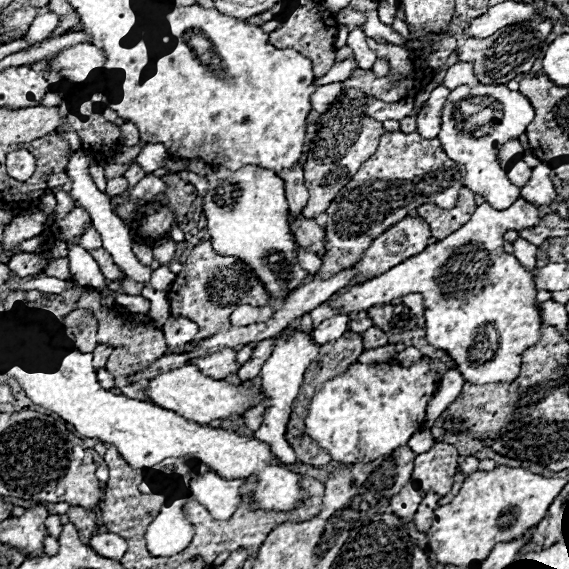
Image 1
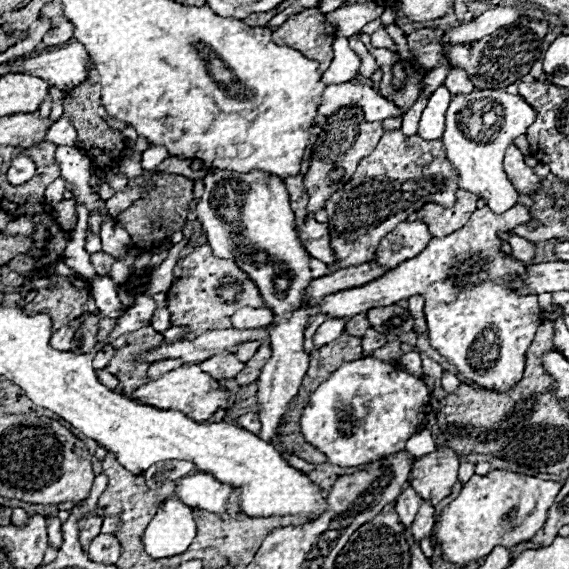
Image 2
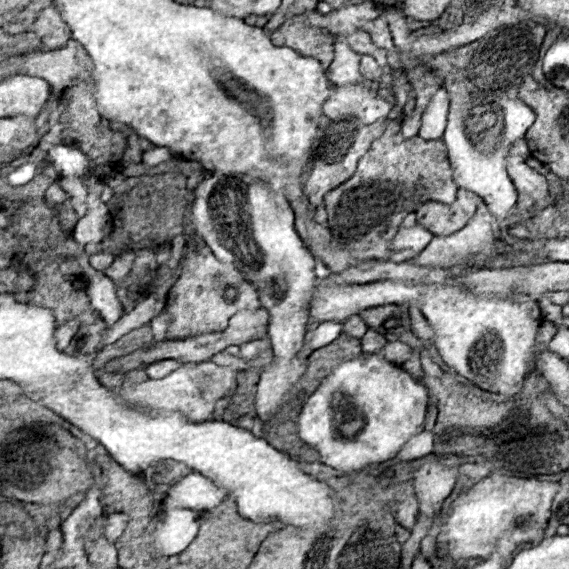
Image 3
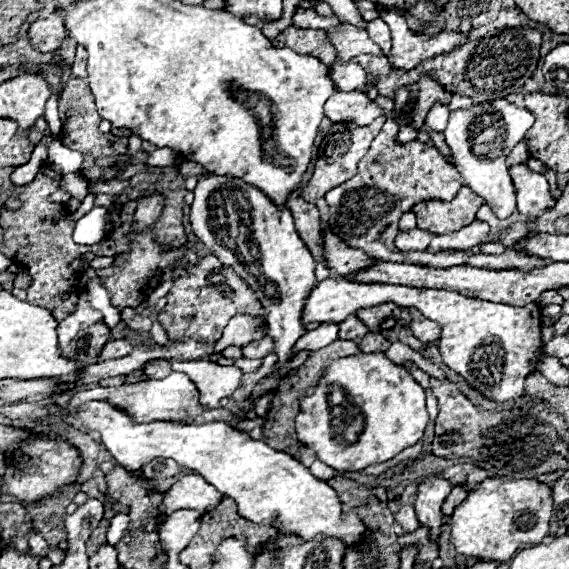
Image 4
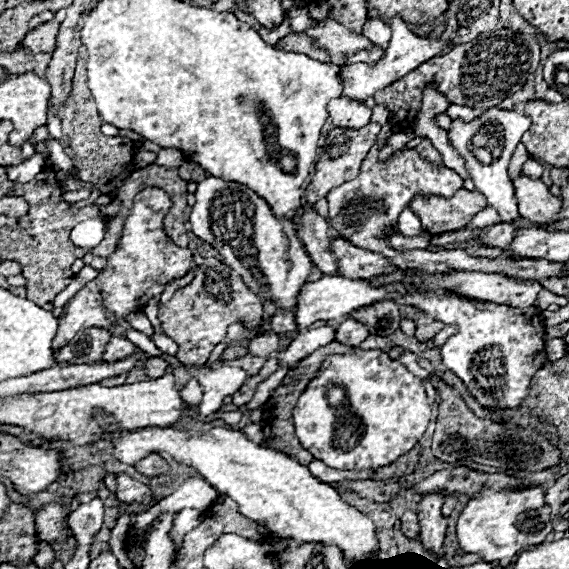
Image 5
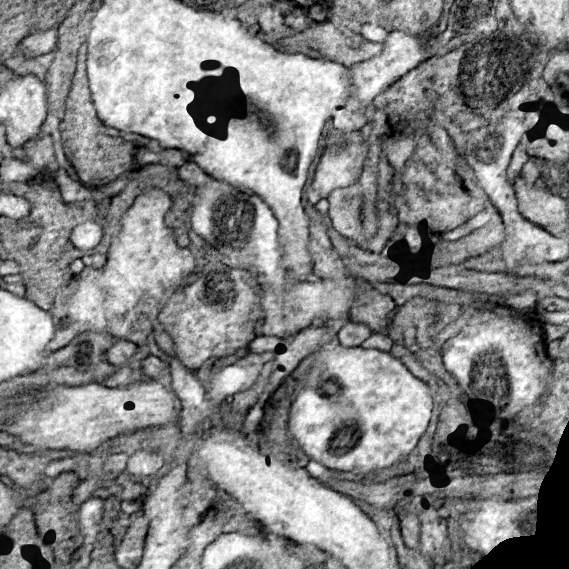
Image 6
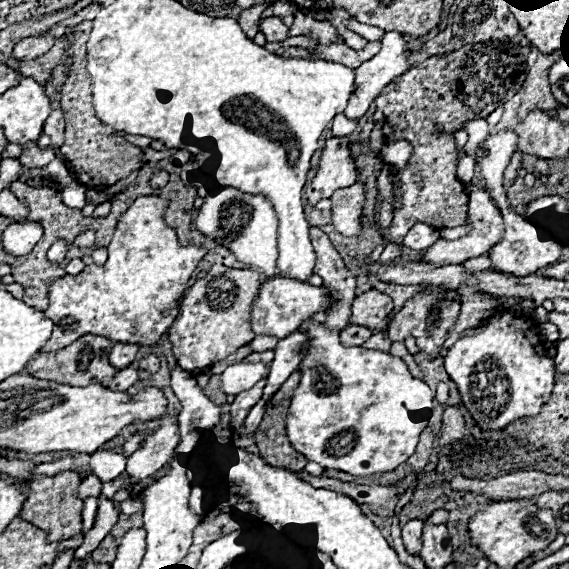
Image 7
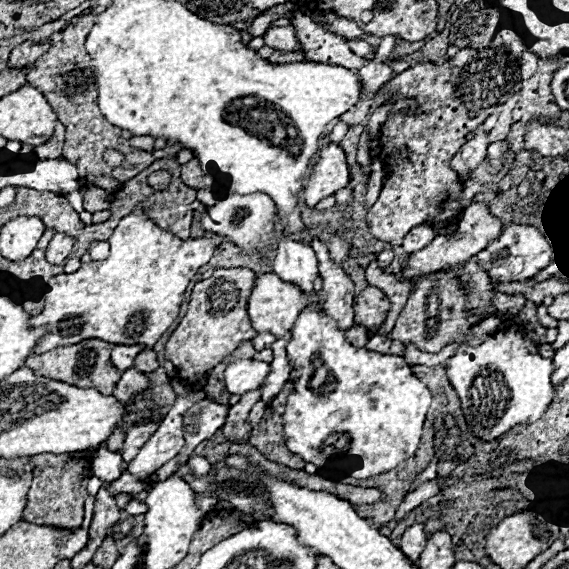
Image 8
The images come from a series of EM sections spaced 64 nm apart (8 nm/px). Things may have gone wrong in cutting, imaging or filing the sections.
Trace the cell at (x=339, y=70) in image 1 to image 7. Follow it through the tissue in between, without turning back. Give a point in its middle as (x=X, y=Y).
(x=371, y=77)

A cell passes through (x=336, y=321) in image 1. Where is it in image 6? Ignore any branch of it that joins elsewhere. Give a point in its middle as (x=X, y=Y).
(x=292, y=354)

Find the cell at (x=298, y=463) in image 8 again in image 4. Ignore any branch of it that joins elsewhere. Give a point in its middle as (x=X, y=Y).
(x=280, y=433)

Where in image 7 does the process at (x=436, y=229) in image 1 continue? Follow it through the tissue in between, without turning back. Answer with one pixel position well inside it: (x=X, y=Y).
(x=428, y=104)

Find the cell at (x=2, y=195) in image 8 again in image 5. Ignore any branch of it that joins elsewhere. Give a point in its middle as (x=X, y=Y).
(x=18, y=207)

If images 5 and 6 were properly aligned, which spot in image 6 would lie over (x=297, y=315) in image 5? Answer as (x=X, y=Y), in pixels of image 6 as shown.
(x=297, y=315)

